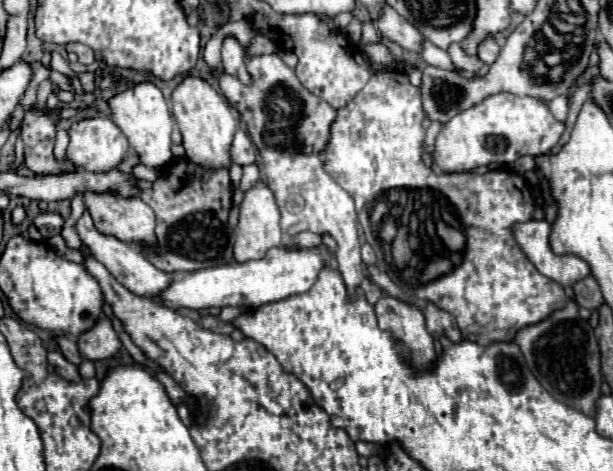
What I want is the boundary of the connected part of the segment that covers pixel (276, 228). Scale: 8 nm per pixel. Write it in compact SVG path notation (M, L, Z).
M262 181L254 185L250 191L246 191L244 201L240 203L240 221L238 227L234 229L234 261L236 263L246 263L250 259L264 257L270 247L282 245L282 231L280 231L280 213L274 201L274 193L270 187Z

